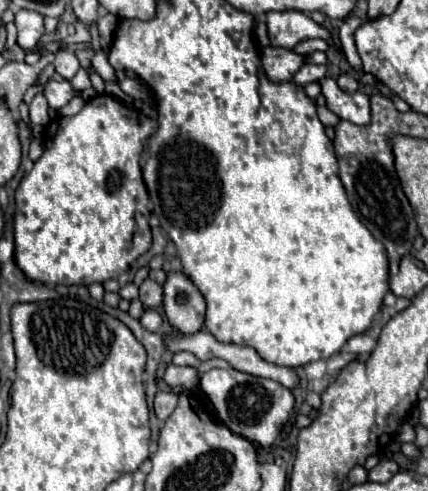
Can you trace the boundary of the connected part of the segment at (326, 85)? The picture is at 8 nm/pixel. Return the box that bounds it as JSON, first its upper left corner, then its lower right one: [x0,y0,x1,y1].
[321,77,371,125]

